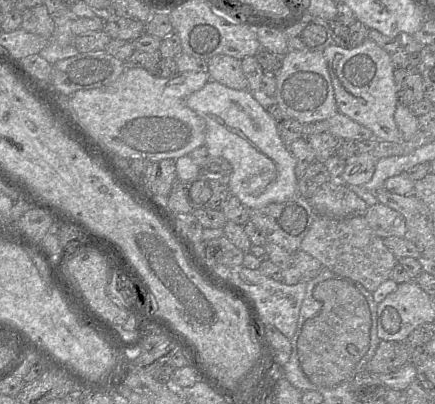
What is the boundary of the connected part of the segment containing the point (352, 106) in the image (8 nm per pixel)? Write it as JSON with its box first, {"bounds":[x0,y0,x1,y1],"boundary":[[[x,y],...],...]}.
{"bounds":[323,39,404,143],"boundary":[[[370,39],[351,48],[332,44],[325,48],[323,55],[327,61],[337,111],[369,129],[373,138],[381,143],[404,141],[394,120],[395,110],[400,102],[391,55]]]}

